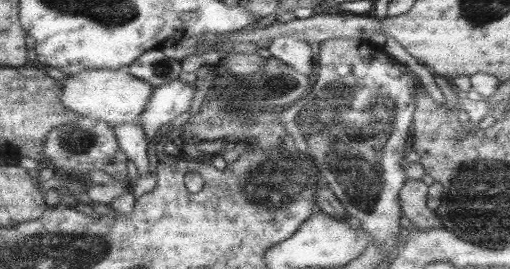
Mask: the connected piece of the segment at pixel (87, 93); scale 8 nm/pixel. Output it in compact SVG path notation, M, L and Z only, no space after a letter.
M127 67L120 69L82 69L75 74L67 74L61 82L59 101L73 113L107 123L110 127L121 126L127 122L141 125L139 116L153 92L153 85L133 77Z

